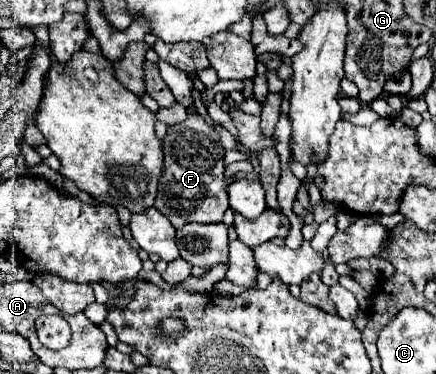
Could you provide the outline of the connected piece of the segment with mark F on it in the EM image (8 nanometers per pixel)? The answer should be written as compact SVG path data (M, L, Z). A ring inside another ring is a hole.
M187 115L183 123L171 125L165 139L165 173L159 179L159 195L155 207L173 223L175 229L181 229L187 223L217 223L223 219L227 203L227 179L223 175L223 155L225 149L219 143L219 135L205 123L201 115Z

